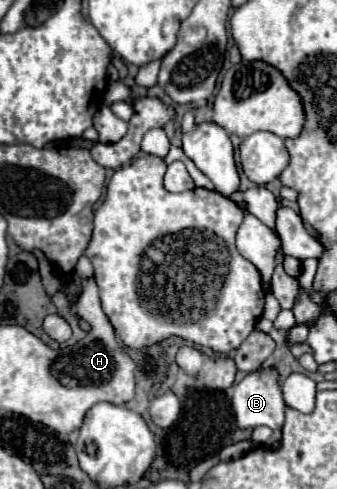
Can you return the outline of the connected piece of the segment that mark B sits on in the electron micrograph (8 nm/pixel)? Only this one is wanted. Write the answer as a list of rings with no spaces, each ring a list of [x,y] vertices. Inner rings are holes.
[[[264,369],[248,373],[234,385],[232,411],[240,429],[268,425],[278,431],[284,423],[284,399],[278,375]]]

